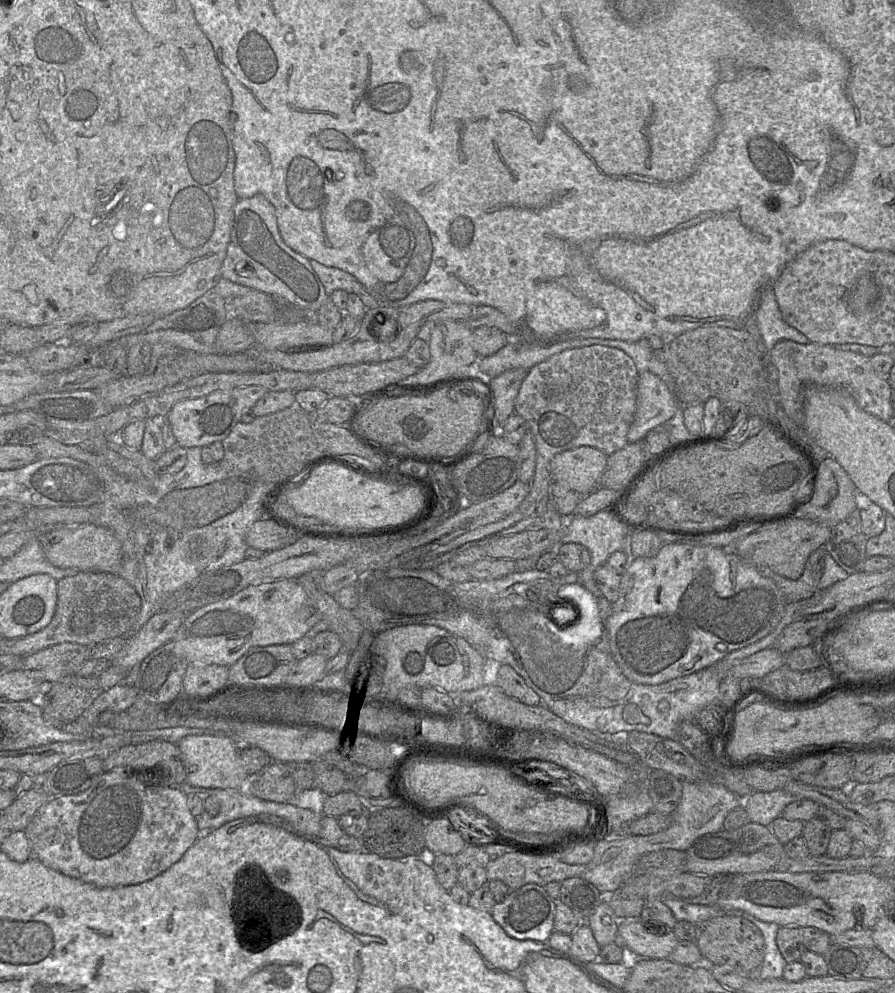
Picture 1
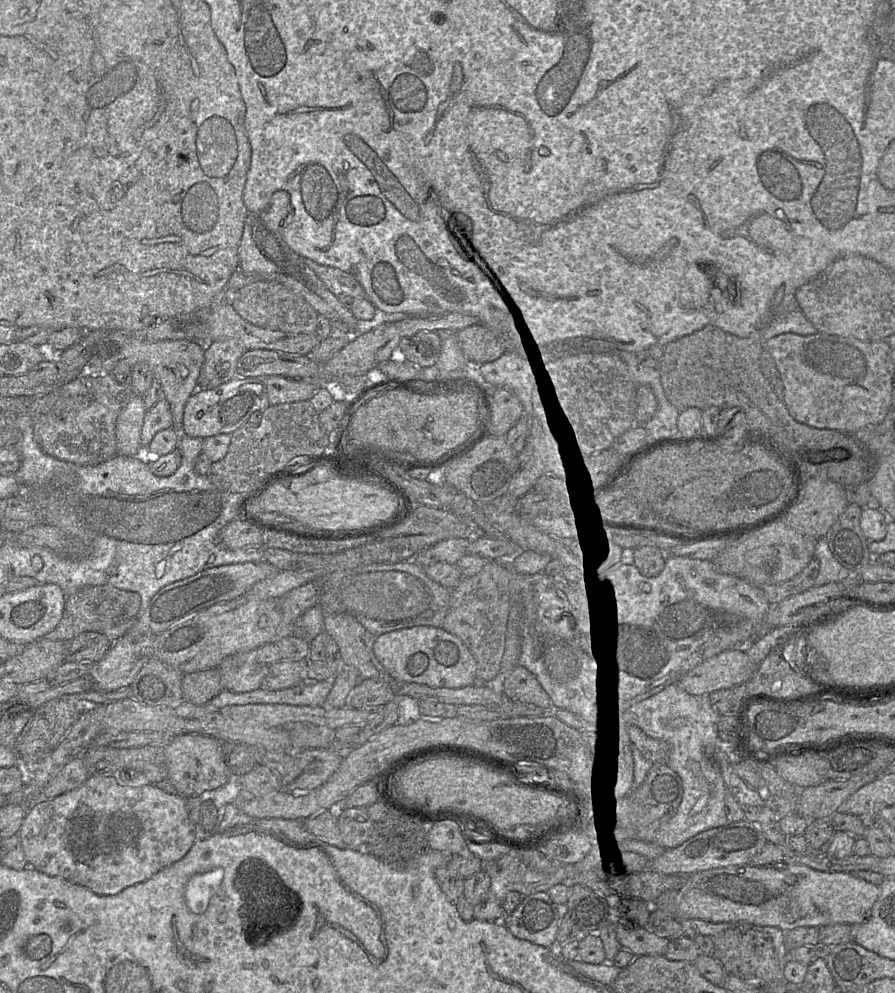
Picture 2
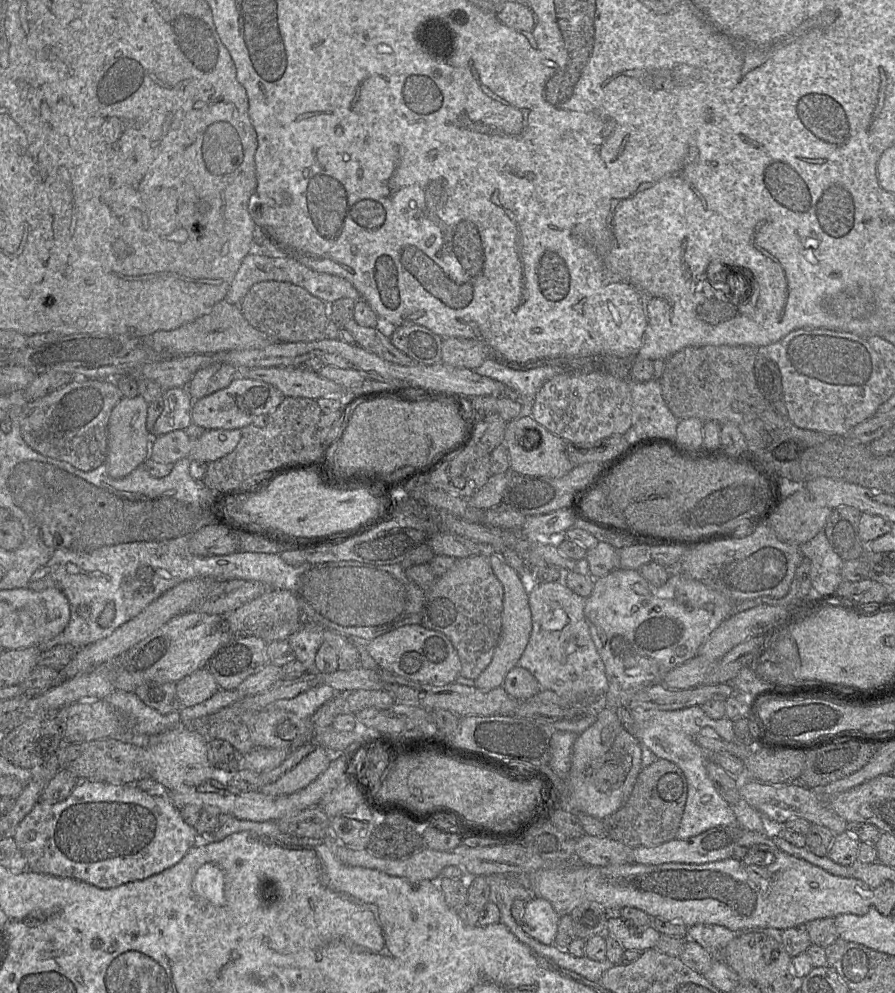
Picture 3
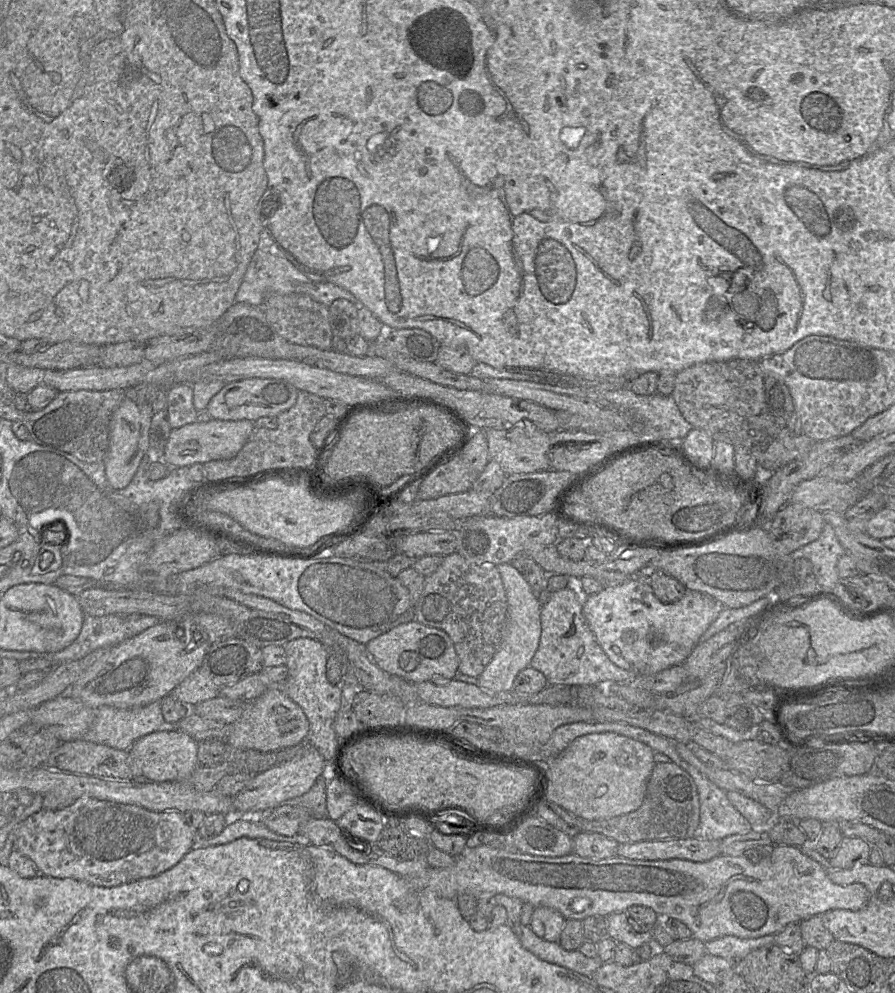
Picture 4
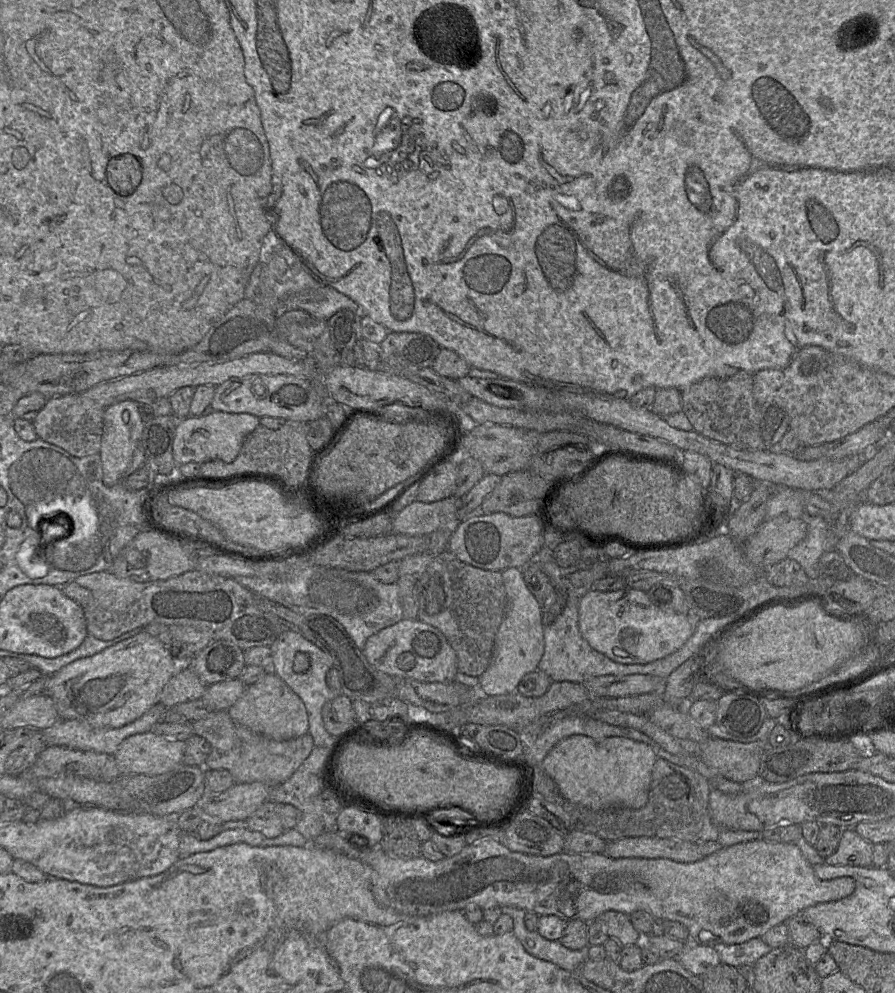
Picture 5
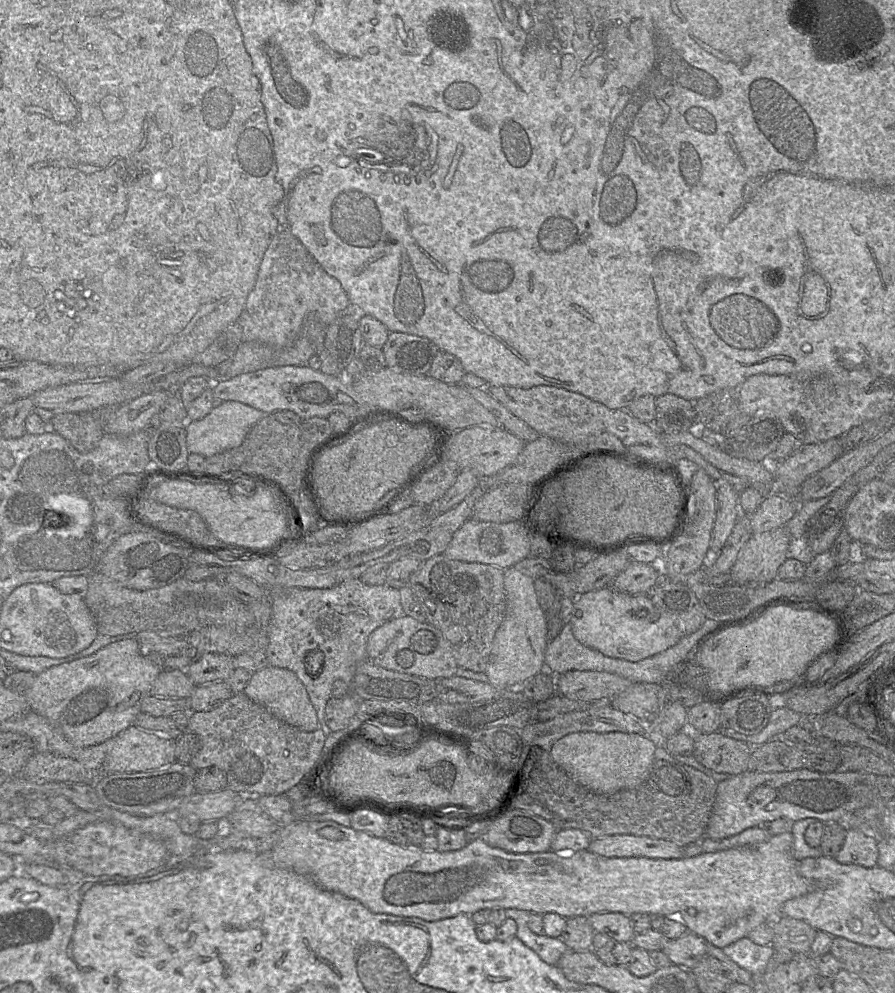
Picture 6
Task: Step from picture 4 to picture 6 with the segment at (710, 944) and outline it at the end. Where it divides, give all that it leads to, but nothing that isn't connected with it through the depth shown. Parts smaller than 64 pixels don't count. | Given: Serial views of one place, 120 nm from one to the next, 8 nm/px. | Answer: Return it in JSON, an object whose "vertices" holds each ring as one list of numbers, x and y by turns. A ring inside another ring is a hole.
{"vertices":[[744,937,722,949,726,956,751,974,762,974,771,958,772,946,760,946]]}

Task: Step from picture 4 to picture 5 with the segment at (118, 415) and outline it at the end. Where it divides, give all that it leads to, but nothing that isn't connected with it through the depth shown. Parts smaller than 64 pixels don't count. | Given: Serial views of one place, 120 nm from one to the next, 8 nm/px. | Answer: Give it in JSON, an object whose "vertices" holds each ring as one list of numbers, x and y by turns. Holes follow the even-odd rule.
{"vertices":[[124,400,105,409,103,435,100,447,100,458,103,468,103,482,112,487,124,479,124,473,129,467,135,449,140,444,145,422,142,420,138,403]]}

